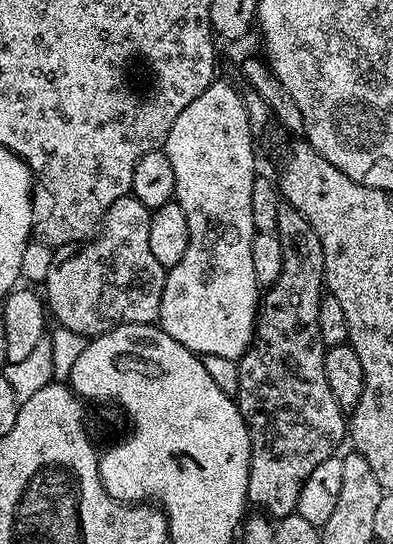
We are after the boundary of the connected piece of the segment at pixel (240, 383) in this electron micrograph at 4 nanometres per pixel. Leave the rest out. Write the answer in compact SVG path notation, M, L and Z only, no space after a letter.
M281 203L278 210L278 226L275 230L276 237L282 242L282 274L278 274L278 282L274 282L263 293L262 303L256 318L256 336L252 339L252 346L240 357L238 367L240 373L236 376L236 392L234 391L234 399L236 405L240 407L242 418L248 427L250 434L250 474L248 475L248 503L254 509L261 513L267 514L272 518L282 516L291 516L295 513L296 503L298 502L298 494L302 494L302 486L306 482L306 478L310 478L311 472L318 466L318 462L326 462L326 458L337 455L340 443L346 440L346 412L338 406L338 402L334 398L334 394L330 394L330 382L326 382L326 370L324 369L324 354L326 346L320 340L320 331L318 330L318 310L320 302L325 295L324 287L324 255L322 254L322 242L318 242L318 234L314 234L314 230L310 226L310 222L306 222L306 218L302 218L302 214L298 214L298 210L294 210L288 203Z

